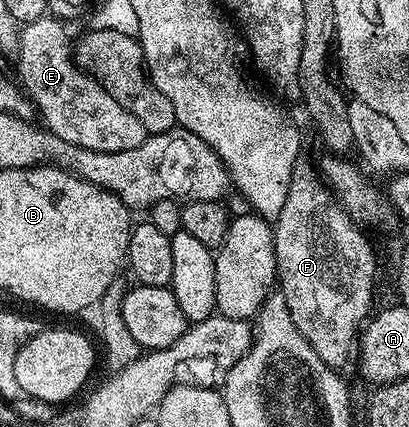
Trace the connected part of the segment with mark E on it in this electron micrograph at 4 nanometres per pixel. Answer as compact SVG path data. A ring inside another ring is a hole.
M44 16L35 22L26 23L21 30L17 53L17 78L27 97L31 99L37 114L43 117L42 125L57 136L61 136L61 140L69 140L69 144L77 144L81 148L97 152L125 152L129 148L137 148L137 144L141 144L149 136L147 129L143 127L141 120L137 120L137 116L133 116L133 112L121 108L121 104L117 104L117 100L113 100L113 96L109 96L109 92L105 92L105 88L101 88L101 84L97 84L95 78L89 77L75 63L73 42L72 39L67 39L67 30L63 26L66 25L60 19Z

